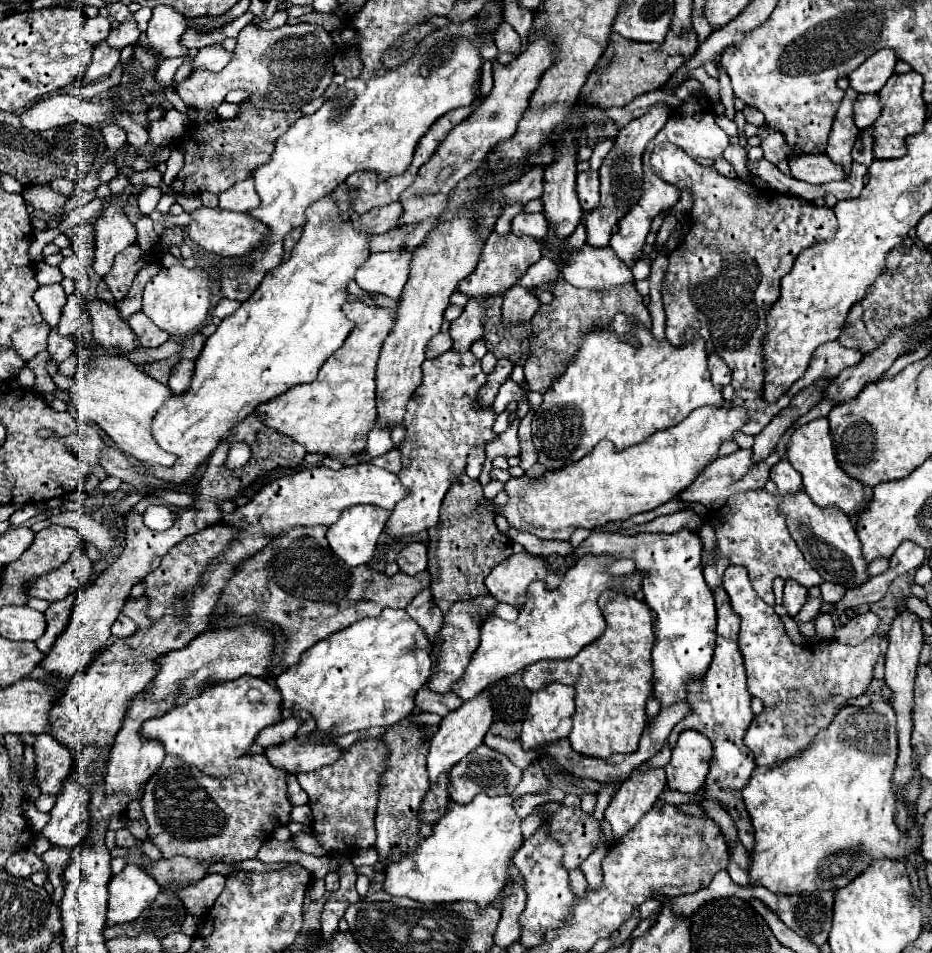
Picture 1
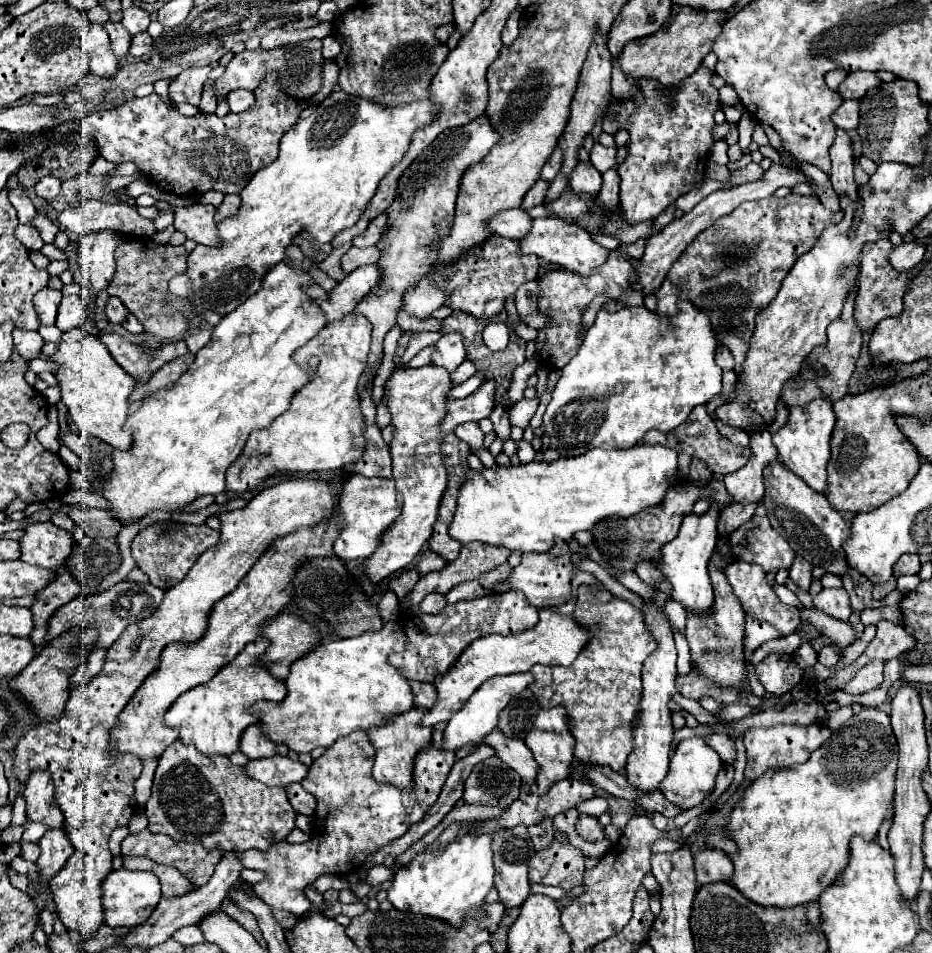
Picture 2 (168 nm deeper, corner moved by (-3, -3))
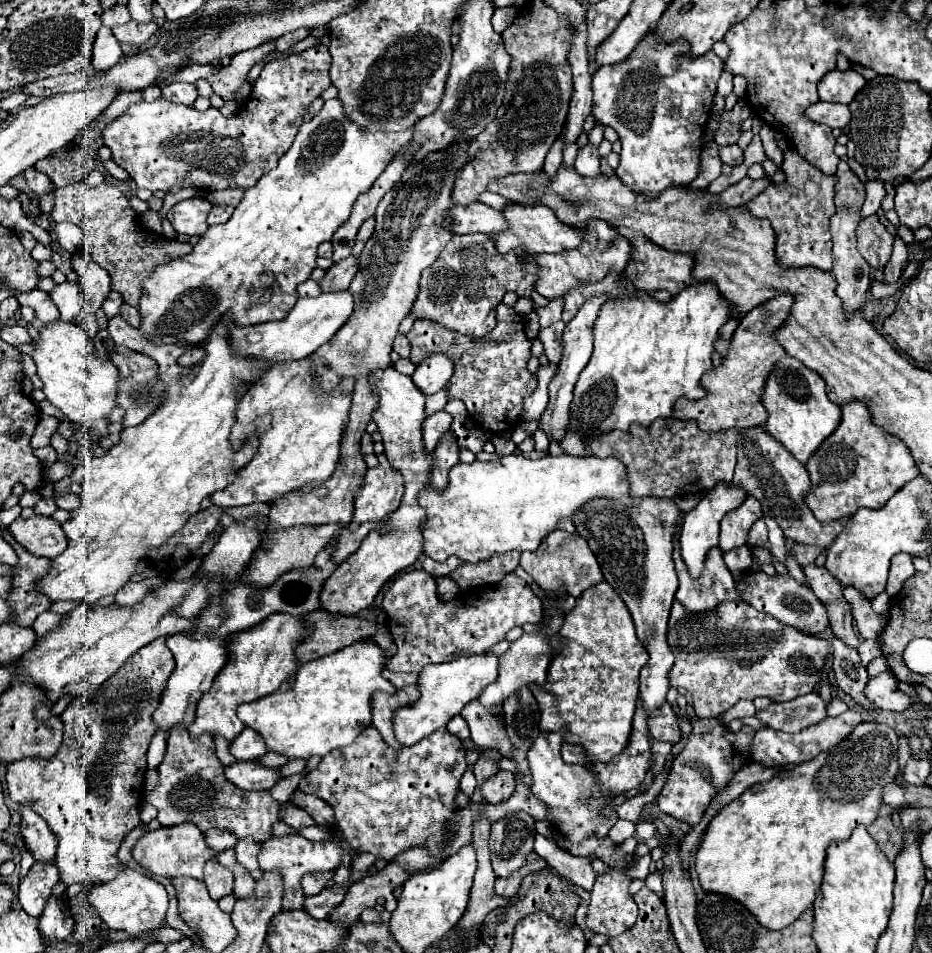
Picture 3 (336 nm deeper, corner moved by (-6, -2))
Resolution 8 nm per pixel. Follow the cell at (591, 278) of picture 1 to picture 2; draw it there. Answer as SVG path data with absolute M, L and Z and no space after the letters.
M540 217L532 219L532 231L520 239L520 255L536 255L542 257L548 263L556 263L562 269L568 269L572 273L578 273L582 277L592 275L608 257L608 249L596 245L588 231L584 231L580 225L564 223L556 217Z

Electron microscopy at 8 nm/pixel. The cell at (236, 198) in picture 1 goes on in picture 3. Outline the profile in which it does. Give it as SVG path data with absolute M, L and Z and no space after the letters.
M213 206L213 210L209 212L209 224L219 224L219 222L225 222L229 216L233 214L233 208L231 206Z

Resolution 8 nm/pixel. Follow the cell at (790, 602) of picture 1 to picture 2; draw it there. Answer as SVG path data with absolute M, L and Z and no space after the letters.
M796 555L796 557L794 557L794 563L792 563L792 567L790 567L790 577L792 577L792 581L794 581L800 589L808 591L810 581L812 581L812 565L810 565L802 555Z

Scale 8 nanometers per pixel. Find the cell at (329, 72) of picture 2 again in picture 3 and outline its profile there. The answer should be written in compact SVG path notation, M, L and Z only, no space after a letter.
M313 46L301 54L269 62L255 80L249 100L233 118L225 118L217 108L197 112L191 106L167 102L159 96L153 102L141 100L111 120L101 138L113 154L113 162L121 166L139 188L151 192L169 192L175 186L187 184L205 192L225 190L227 186L251 188L267 170L275 168L277 160L289 150L303 124L307 104L331 86L329 68L331 54L327 46Z

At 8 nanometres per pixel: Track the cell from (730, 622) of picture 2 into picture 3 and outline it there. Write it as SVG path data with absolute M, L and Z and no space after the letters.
M675 536L675 568L679 576L679 590L675 598L689 610L689 612L713 612L723 602L739 600L739 592L735 580L731 578L729 568L723 562L723 554L719 548L711 548L705 560L705 570L701 578L695 582L689 578L687 568L679 556L677 536Z

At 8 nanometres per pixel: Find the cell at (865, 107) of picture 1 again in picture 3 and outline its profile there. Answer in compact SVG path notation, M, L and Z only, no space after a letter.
M817 102L807 110L807 118L819 124L827 124L829 128L845 128L851 122L851 110L847 104Z

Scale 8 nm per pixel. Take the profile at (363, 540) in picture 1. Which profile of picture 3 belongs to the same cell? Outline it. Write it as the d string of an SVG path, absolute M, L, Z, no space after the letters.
M379 454L379 466L369 468L363 484L355 492L355 514L349 524L351 530L361 522L373 522L393 514L403 498L403 476L389 464L385 454Z

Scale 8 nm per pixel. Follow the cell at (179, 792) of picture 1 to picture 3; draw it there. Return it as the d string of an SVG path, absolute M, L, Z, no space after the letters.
M175 728L167 740L167 754L159 766L159 784L149 792L149 802L159 810L157 820L161 826L177 826L193 822L201 832L211 828L233 832L237 840L251 838L255 842L265 842L273 836L273 824L283 822L279 812L281 804L271 796L271 792L249 792L227 782L223 774L225 766L215 756L213 738L203 734L191 740L185 728Z

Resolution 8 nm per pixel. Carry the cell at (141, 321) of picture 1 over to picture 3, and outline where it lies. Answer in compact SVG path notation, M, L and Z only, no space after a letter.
M123 304L121 306L121 316L123 316L123 320L127 322L127 324L131 324L131 326L139 326L139 322L141 322L141 316L139 316L139 310L137 308L133 308L133 306L129 306L129 304Z

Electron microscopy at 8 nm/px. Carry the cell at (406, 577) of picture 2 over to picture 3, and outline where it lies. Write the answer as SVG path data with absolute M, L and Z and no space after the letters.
M411 570L401 576L397 576L391 584L391 588L383 596L383 608L389 614L389 630L393 634L393 640L397 644L397 654L389 658L387 670L391 672L413 672L419 674L425 666L429 664L439 664L439 662L449 662L451 658L459 656L461 652L485 652L497 642L505 640L507 632L515 626L523 624L539 624L543 618L543 606L541 600L531 592L527 582L521 578L507 574L499 584L491 586L481 586L475 588L475 592L463 594L451 602L441 602L435 594L435 578L427 574L425 570Z

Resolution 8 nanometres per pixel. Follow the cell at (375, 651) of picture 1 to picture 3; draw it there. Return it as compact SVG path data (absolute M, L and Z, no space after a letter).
M359 640L329 656L297 668L291 688L281 688L251 704L241 704L237 716L245 726L257 730L267 748L289 758L325 756L335 748L351 744L361 730L371 726L371 696L375 692L395 694L397 688L383 678L387 652L371 640Z

